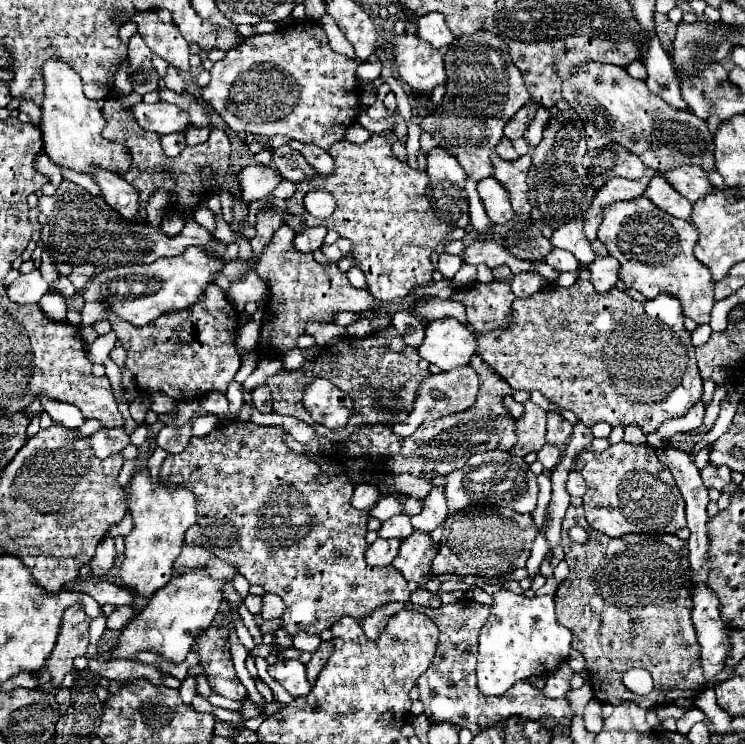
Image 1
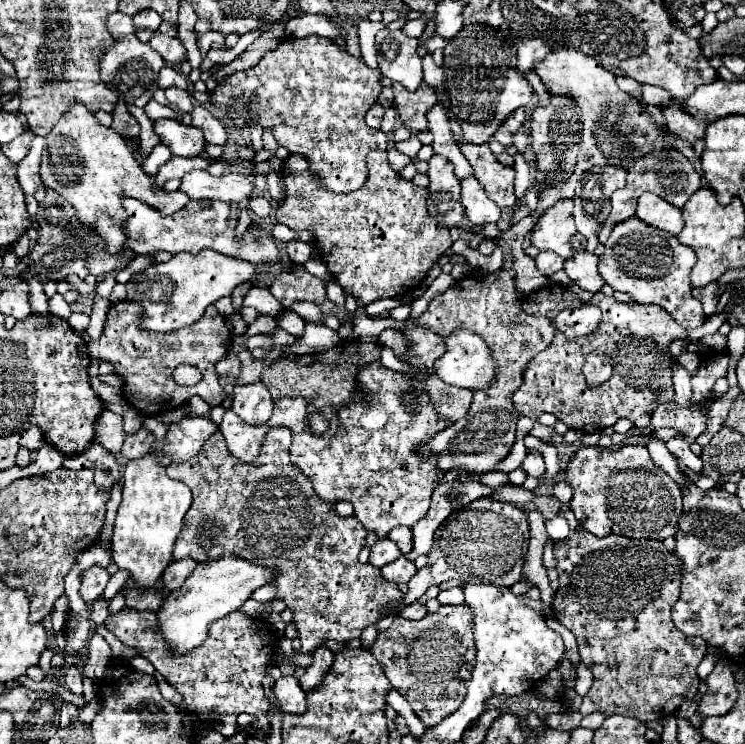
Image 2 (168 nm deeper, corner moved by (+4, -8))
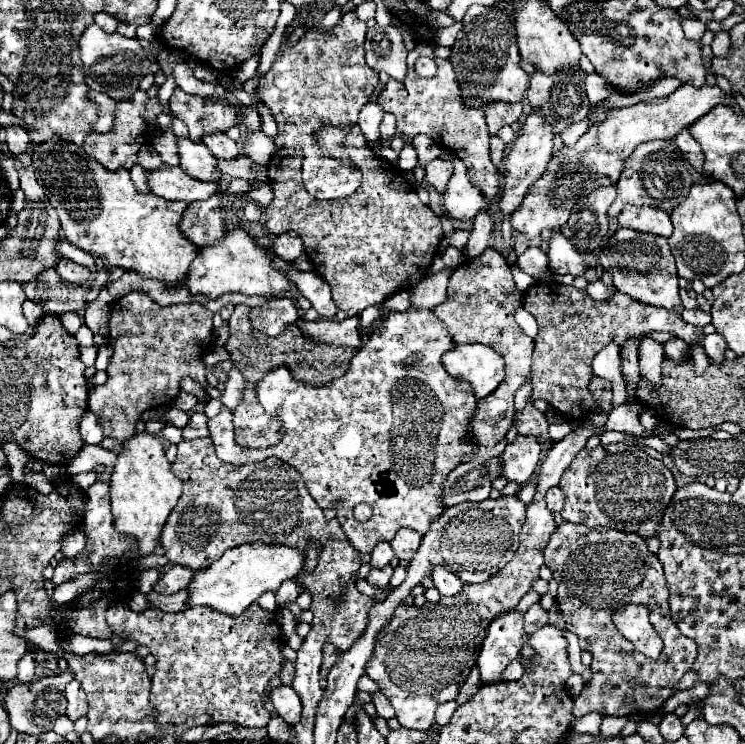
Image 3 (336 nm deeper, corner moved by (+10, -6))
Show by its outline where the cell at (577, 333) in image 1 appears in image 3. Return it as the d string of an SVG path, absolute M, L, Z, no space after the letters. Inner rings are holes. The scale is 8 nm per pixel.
M555 280L533 284L523 294L523 308L531 312L539 324L531 366L531 398L545 400L559 414L569 416L571 422L587 418L597 406L591 392L587 390L587 382L593 378L591 362L593 356L611 340L623 346L629 336L643 338L645 332L673 332L693 346L703 338L703 334L699 334L695 326L687 324L675 310L637 302L621 292L615 292L615 296L609 300L597 302L587 292L573 286L563 288L563 284Z

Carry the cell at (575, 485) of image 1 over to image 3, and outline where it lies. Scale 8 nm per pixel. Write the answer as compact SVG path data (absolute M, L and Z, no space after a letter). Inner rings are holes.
M555 486L555 488L549 488L545 500L547 500L547 508L549 508L553 514L557 514L557 512L563 510L563 492L561 492L557 486Z

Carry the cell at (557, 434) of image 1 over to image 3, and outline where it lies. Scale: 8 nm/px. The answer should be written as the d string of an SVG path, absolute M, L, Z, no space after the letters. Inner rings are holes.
M527 400L525 408L521 412L515 412L515 426L517 426L519 434L547 438L549 422L547 422L545 414L541 410L537 410L531 400Z

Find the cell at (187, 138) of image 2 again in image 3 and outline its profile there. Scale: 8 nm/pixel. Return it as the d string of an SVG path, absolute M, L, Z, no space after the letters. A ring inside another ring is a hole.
M177 140L179 144L179 158L181 158L181 168L193 176L201 178L203 182L221 182L223 174L217 170L217 158L209 152L209 148L203 142L191 142L187 140Z

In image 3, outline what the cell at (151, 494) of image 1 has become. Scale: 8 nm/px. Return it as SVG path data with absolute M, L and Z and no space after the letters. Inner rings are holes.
M137 432L133 438L125 440L123 450L117 456L111 474L111 512L115 528L135 538L133 550L141 554L151 554L159 542L163 524L181 496L181 480L173 474L171 464L165 458L165 446L159 434Z

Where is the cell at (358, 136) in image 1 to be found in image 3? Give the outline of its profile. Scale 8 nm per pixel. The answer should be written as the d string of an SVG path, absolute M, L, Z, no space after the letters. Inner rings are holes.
M385 114L383 120L381 120L381 126L379 126L379 134L383 140L391 140L395 136L395 118L393 114Z

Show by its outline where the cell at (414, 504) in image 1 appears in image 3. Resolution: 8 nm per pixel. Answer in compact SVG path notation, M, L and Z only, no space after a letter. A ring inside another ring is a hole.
M409 308L405 312L393 312L389 314L385 320L383 320L383 328L375 328L375 332L369 336L369 340L365 342L365 346L353 356L351 360L351 366L347 370L345 376L341 378L335 378L331 384L327 386L321 386L321 388L315 388L315 386L309 386L309 384L301 384L297 380L293 380L293 376L289 374L289 370L285 366L281 368L275 368L273 372L267 372L255 386L255 394L257 394L257 400L259 404L265 408L265 412L269 416L275 416L279 418L283 424L285 424L285 436L283 440L277 444L277 446L271 446L267 450L243 450L241 446L235 444L235 438L233 438L233 428L231 428L231 412L227 408L223 408L217 416L213 416L209 420L209 432L213 432L213 444L215 444L215 452L217 452L217 458L227 462L227 464L235 464L235 466L241 466L241 464L249 464L249 462L259 462L259 460L265 460L269 456L277 456L279 460L283 460L285 464L293 466L301 478L305 480L307 484L307 490L309 494L313 496L313 500L321 506L321 508L327 508L327 506L335 506L337 510L337 520L341 524L341 528L345 530L345 534L349 536L351 544L361 552L361 554L371 554L375 544L377 542L391 542L397 534L399 528L411 528L419 534L425 534L425 530L429 530L431 522L437 520L443 510L447 506L441 506L441 484L445 484L445 478L449 476L451 470L455 470L465 456L469 454L475 454L477 452L477 444L471 442L469 438L469 424L471 424L471 418L475 414L475 408L477 408L477 398L473 394L473 388L469 386L469 382L465 380L459 380L459 378L453 378L447 374L447 370L443 368L443 362L441 362L441 356L449 350L453 350L455 342L449 338L449 332L445 330L445 324L433 314L433 310L419 310L419 308ZM359 502L365 502L373 508L373 516L367 520L367 522L357 522L353 518L353 508L355 504Z

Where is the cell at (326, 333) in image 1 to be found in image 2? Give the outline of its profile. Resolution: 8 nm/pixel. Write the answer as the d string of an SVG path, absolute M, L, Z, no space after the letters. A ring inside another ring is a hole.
M283 312L281 316L279 316L279 326L283 328L283 330L287 330L289 334L293 334L297 340L299 338L303 338L303 330L305 330L305 322L301 320L301 316L299 314L295 314L295 312Z

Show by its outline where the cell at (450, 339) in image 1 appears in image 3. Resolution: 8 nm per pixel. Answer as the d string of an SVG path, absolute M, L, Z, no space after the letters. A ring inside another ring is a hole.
M457 344L443 356L443 366L451 376L471 382L479 400L497 390L499 382L505 380L505 360L483 344Z

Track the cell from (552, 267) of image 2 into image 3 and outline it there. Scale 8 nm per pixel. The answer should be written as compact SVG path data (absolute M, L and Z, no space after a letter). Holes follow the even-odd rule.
M527 248L523 254L517 256L517 266L535 280L543 278L549 272L547 254L541 248Z

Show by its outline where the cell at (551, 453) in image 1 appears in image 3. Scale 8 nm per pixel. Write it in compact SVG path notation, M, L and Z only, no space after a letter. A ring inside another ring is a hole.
M519 434L511 444L507 444L505 452L501 454L501 476L517 484L529 482L539 466L539 454L539 440Z

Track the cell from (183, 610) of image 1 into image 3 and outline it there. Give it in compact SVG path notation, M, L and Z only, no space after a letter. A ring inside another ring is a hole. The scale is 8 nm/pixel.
M243 544L229 548L221 560L213 562L207 570L197 570L189 590L189 602L211 606L217 612L237 616L241 610L247 610L263 592L277 592L285 580L293 580L303 568L305 554L291 546L273 546L273 544Z

